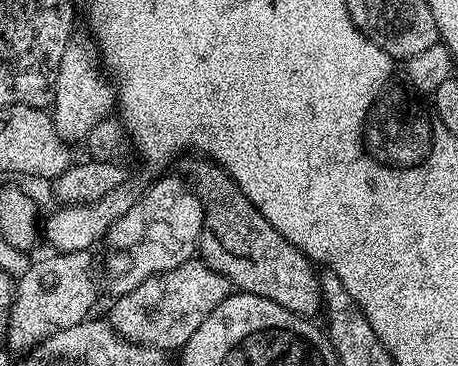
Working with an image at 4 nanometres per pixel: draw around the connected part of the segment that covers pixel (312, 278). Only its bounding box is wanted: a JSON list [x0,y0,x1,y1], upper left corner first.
[178,156,323,319]

